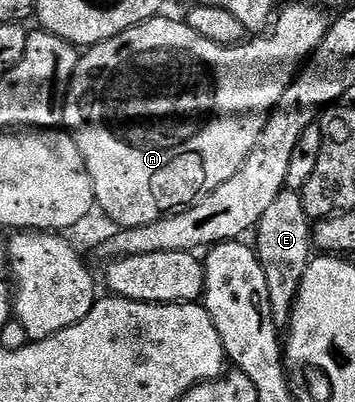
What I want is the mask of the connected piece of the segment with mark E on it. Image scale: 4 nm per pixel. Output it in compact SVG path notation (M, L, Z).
M289 188L273 199L272 206L265 211L255 229L257 243L255 250L269 288L270 306L273 319L280 329L290 324L292 307L299 294L301 279L304 278L313 259L313 227L310 217L305 215L302 196Z

